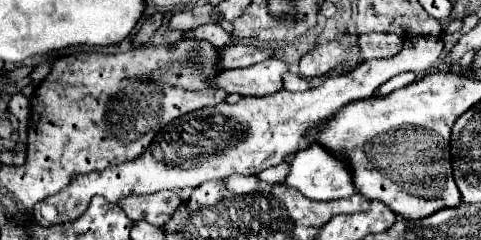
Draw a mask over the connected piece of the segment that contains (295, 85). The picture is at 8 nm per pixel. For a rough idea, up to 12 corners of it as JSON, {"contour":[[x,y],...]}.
{"contour":[[287,70],[283,84],[291,92],[311,88],[297,72]]}

